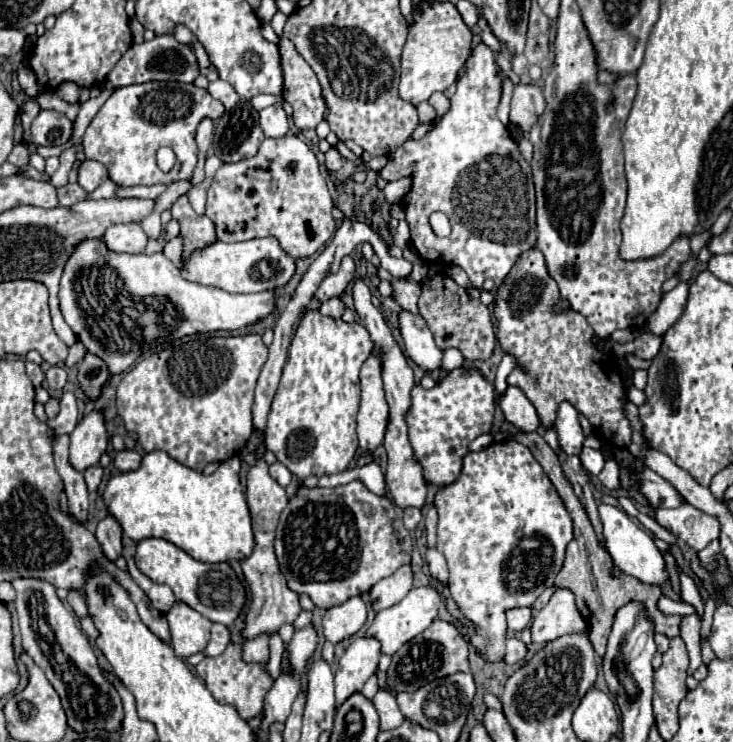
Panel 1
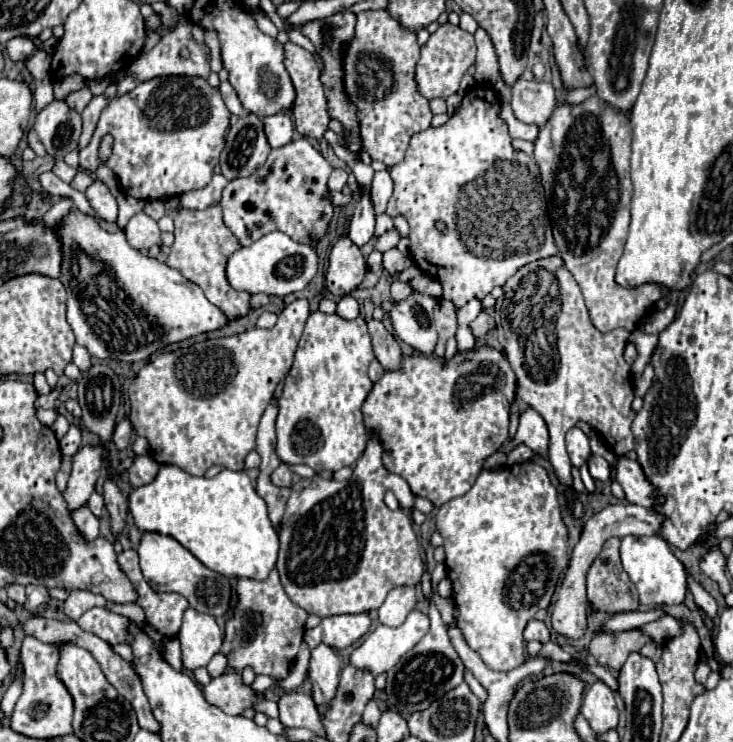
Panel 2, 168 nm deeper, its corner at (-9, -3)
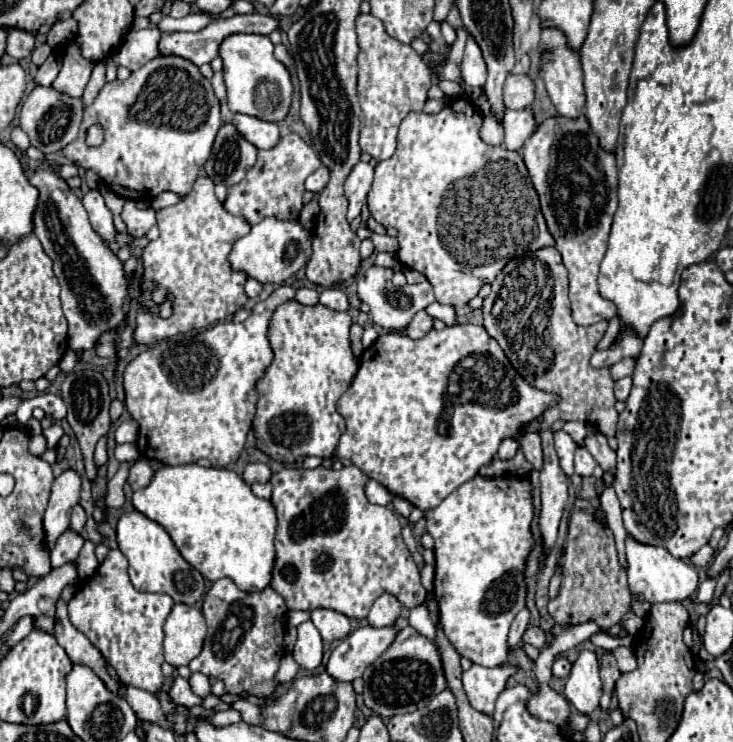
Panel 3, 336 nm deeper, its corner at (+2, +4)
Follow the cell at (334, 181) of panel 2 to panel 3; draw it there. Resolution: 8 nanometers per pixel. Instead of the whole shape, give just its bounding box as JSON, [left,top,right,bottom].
[305,167,329,191]

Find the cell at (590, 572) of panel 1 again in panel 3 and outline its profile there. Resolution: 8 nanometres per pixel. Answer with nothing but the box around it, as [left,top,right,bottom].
[601,651,621,709]

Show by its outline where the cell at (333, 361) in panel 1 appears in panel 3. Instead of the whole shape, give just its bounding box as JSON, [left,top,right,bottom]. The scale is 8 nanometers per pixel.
[253,301,357,465]

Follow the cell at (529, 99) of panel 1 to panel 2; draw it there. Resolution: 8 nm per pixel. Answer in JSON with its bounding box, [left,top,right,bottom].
[512,78,556,126]

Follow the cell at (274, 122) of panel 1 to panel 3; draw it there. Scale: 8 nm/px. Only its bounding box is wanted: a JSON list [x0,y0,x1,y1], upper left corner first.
[233,115,279,149]

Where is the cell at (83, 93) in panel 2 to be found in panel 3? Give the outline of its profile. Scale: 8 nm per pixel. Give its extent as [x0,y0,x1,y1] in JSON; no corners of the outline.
[53,41,93,97]

